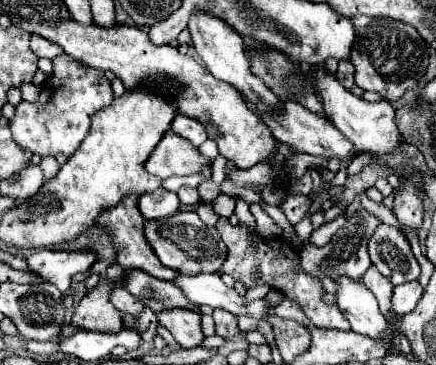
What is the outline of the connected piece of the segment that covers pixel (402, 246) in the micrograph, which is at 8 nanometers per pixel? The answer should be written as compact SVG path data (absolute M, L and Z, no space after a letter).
M378 225L376 233L368 241L368 253L372 265L392 281L392 285L402 285L418 279L420 265L410 249L410 243L396 227Z

